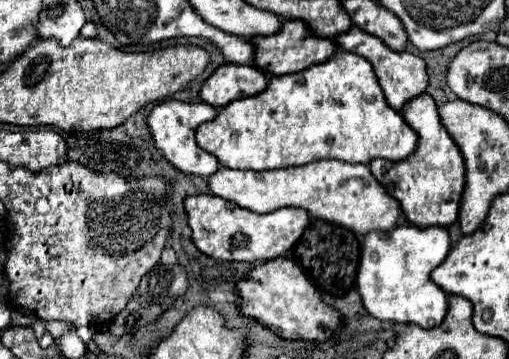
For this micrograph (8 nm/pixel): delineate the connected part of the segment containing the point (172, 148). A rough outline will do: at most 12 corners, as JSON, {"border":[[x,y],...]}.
{"border":[[158,103],[148,115],[154,145],[182,173],[208,179],[220,163],[196,143],[218,109]]}

